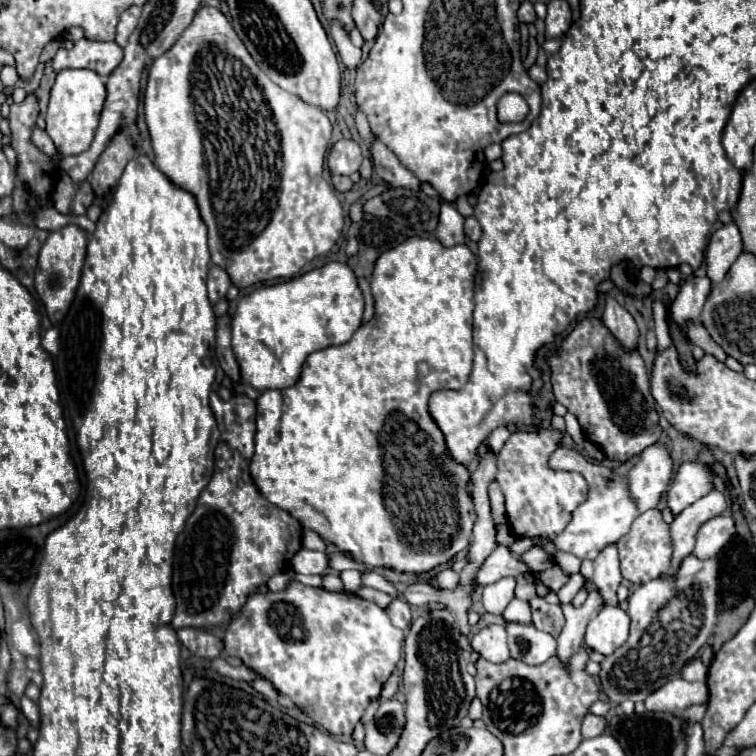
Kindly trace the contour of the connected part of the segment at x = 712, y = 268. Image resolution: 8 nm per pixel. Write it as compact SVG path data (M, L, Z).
M729 223L717 229L711 235L707 251L705 251L707 277L713 283L719 283L741 253L743 253L743 239L741 239L739 227L735 223Z

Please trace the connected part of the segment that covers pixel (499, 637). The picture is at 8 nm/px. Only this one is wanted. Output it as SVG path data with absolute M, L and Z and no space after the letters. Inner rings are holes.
M495 625L483 627L471 639L471 647L475 653L479 653L483 659L491 663L505 663L509 659L505 627L495 627Z

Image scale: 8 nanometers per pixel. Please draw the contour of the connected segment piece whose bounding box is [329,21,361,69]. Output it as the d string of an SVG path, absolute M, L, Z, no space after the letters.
M329 21L329 25L331 25L331 35L333 35L333 41L337 45L337 51L339 51L343 65L347 69L355 69L361 63L361 49L357 49L351 43L349 35L343 31L343 27L337 21Z

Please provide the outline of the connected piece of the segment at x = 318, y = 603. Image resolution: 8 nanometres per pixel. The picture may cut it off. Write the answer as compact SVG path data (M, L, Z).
M289 581L287 587L279 593L253 593L247 603L243 605L243 609L239 611L239 617L235 617L227 629L225 629L225 637L223 637L223 643L225 643L225 649L223 649L223 655L231 655L231 657L239 657L249 669L253 669L257 675L265 677L267 681L273 683L273 687L281 693L281 695L287 695L297 707L303 707L305 713L315 721L319 723L325 731L333 733L333 735L351 735L355 723L363 717L367 705L379 697L381 693L381 687L383 683L389 679L389 675L393 673L397 661L399 661L399 649L403 649L403 639L405 639L405 631L395 627L391 621L389 621L389 615L385 613L385 609L381 609L379 605L375 605L373 601L365 601L361 599L359 595L355 593L347 593L347 591L339 591L339 593L331 593L331 591L325 591L325 589L317 589L317 587L307 587L299 581Z

